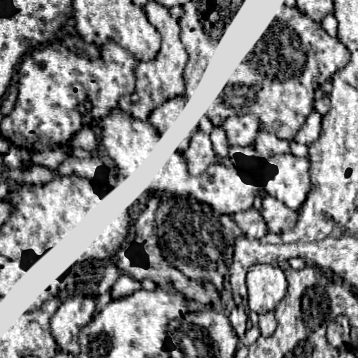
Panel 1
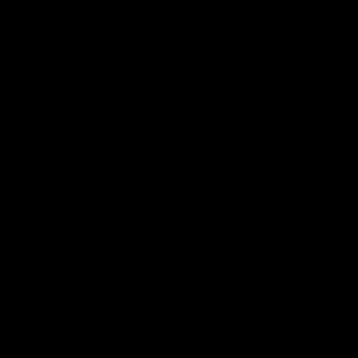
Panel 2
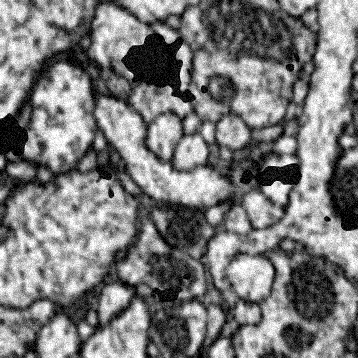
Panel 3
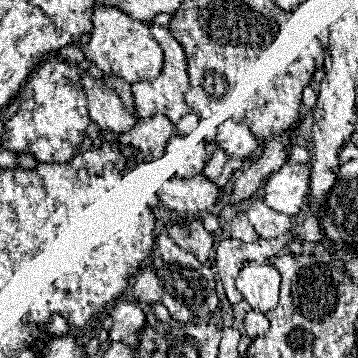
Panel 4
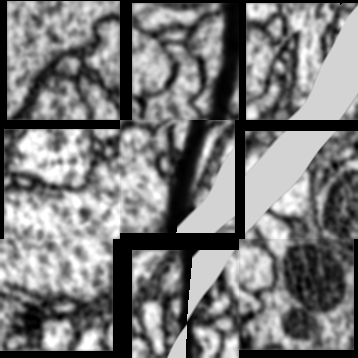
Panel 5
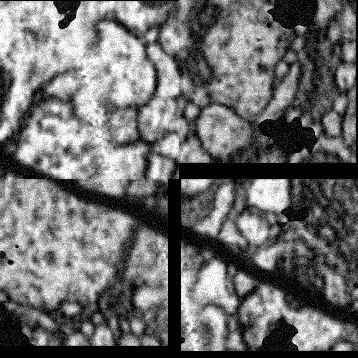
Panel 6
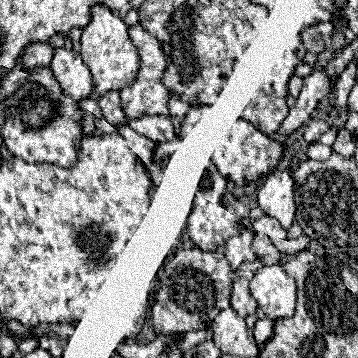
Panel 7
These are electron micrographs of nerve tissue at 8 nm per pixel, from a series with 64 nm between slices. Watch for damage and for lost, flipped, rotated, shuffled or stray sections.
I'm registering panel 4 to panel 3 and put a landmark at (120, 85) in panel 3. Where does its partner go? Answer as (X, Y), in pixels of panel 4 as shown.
(114, 79)

